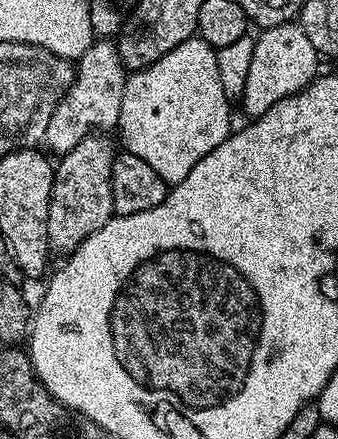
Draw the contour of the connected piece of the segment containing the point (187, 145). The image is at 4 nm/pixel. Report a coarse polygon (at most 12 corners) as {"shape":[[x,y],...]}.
{"shape":[[196,34],[128,75],[122,147],[179,184],[231,135]]}

